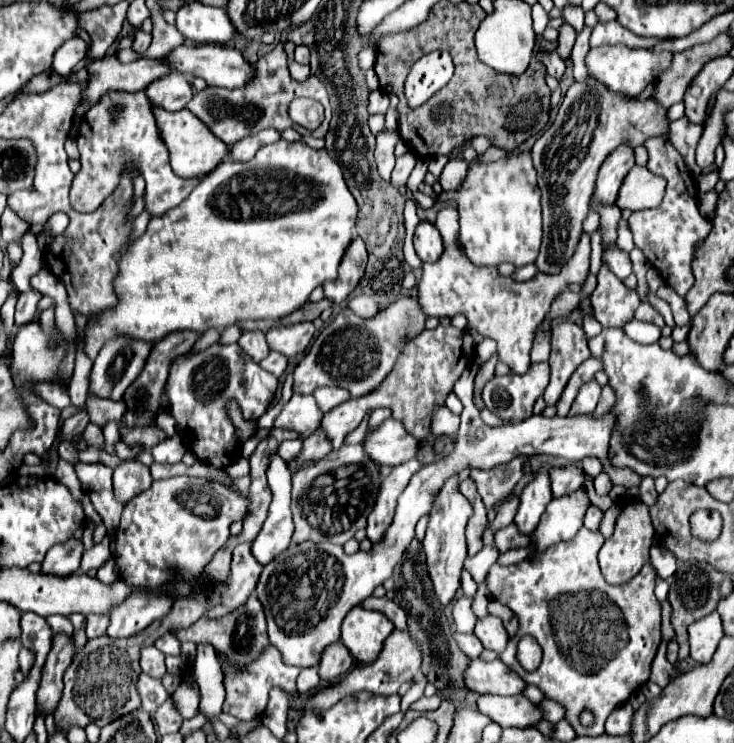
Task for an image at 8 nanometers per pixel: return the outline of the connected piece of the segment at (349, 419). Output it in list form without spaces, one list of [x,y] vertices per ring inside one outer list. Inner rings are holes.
[[[438,325],[436,329],[424,329],[400,353],[394,369],[388,373],[382,385],[378,385],[380,389],[374,389],[374,393],[368,393],[366,397],[348,399],[330,413],[324,413],[322,429],[328,433],[332,447],[340,449],[344,435],[356,429],[362,423],[362,419],[374,409],[390,409],[392,419],[402,421],[408,433],[412,433],[420,441],[428,439],[432,435],[430,413],[434,413],[434,405],[444,405],[446,397],[454,389],[454,383],[468,367],[470,357],[474,357],[474,349],[476,349],[476,341],[468,331],[458,331],[454,327],[444,327],[444,325]]]

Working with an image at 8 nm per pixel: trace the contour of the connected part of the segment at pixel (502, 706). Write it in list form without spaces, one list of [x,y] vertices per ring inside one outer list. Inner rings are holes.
[[[480,695],[478,711],[488,715],[500,727],[532,727],[542,719],[542,711],[530,703],[524,695],[518,697],[498,697],[498,695]]]

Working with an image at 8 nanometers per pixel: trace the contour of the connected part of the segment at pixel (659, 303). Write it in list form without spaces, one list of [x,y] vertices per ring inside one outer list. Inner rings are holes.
[[[650,292],[648,296],[649,303],[656,308],[664,317],[666,325],[674,328],[675,322],[673,319],[672,311],[668,303],[656,296],[655,293]]]

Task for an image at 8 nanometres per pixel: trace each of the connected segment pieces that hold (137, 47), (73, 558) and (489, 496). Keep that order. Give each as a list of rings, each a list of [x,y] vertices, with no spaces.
[[[138,31],[134,35],[134,43],[132,43],[132,49],[138,53],[138,55],[144,55],[146,49],[150,45],[150,33],[144,33],[144,31]]]
[[[66,541],[62,545],[54,545],[50,553],[46,553],[42,561],[42,573],[50,575],[70,575],[78,571],[78,561],[82,561],[84,545],[82,541]]]
[[[516,457],[506,465],[496,465],[488,471],[470,471],[470,479],[476,483],[476,489],[488,511],[494,509],[504,497],[508,497],[522,479],[522,461],[524,457]]]

